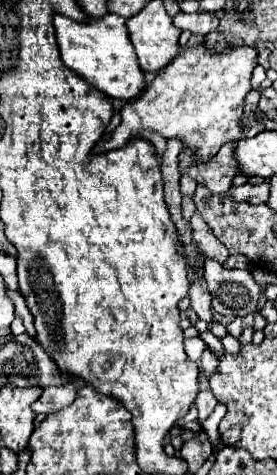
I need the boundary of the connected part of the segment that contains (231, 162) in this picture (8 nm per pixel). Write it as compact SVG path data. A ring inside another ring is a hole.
M227 144L219 150L217 156L209 158L207 162L199 162L193 154L193 150L183 150L179 170L183 174L191 172L191 176L205 184L215 194L227 194L227 190L233 184L233 178L237 176L237 158L235 158L235 146Z

